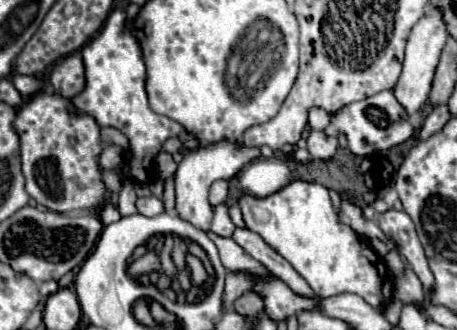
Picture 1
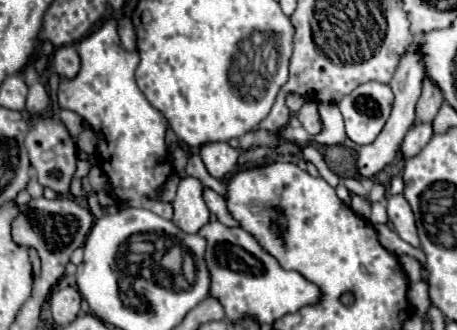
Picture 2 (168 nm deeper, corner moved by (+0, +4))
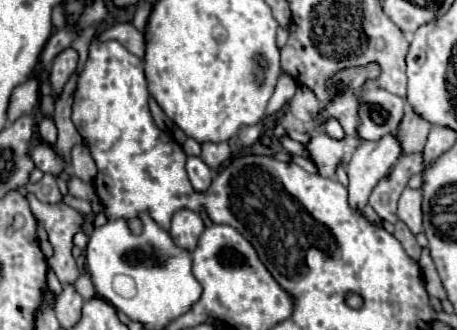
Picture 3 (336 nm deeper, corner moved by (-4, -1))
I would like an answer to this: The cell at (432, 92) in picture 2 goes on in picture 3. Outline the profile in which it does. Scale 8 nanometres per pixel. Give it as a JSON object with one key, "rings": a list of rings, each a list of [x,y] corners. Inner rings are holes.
{"rings":[[[405,109],[403,121],[399,125],[399,141],[403,147],[403,153],[415,153],[425,147],[425,139],[429,135],[429,129],[433,125],[425,123],[421,115],[417,115],[413,109]]]}

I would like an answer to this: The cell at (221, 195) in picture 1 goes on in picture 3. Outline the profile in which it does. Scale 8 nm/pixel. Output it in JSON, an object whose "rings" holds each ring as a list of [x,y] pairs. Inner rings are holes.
{"rings":[[[203,143],[201,145],[201,159],[211,167],[219,169],[225,161],[231,159],[231,147],[229,143]]]}

